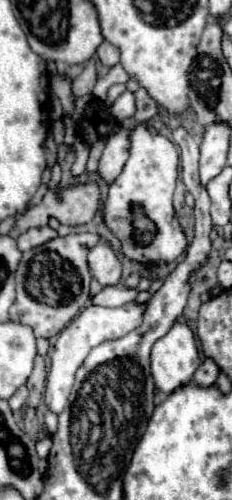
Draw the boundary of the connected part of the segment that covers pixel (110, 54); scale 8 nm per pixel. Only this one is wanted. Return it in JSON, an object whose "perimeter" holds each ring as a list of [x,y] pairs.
{"perimeter":[[[103,41],[103,43],[99,45],[99,49],[97,49],[97,57],[99,57],[99,61],[101,61],[103,65],[113,67],[113,65],[119,63],[119,49],[115,49],[115,45]]]}

